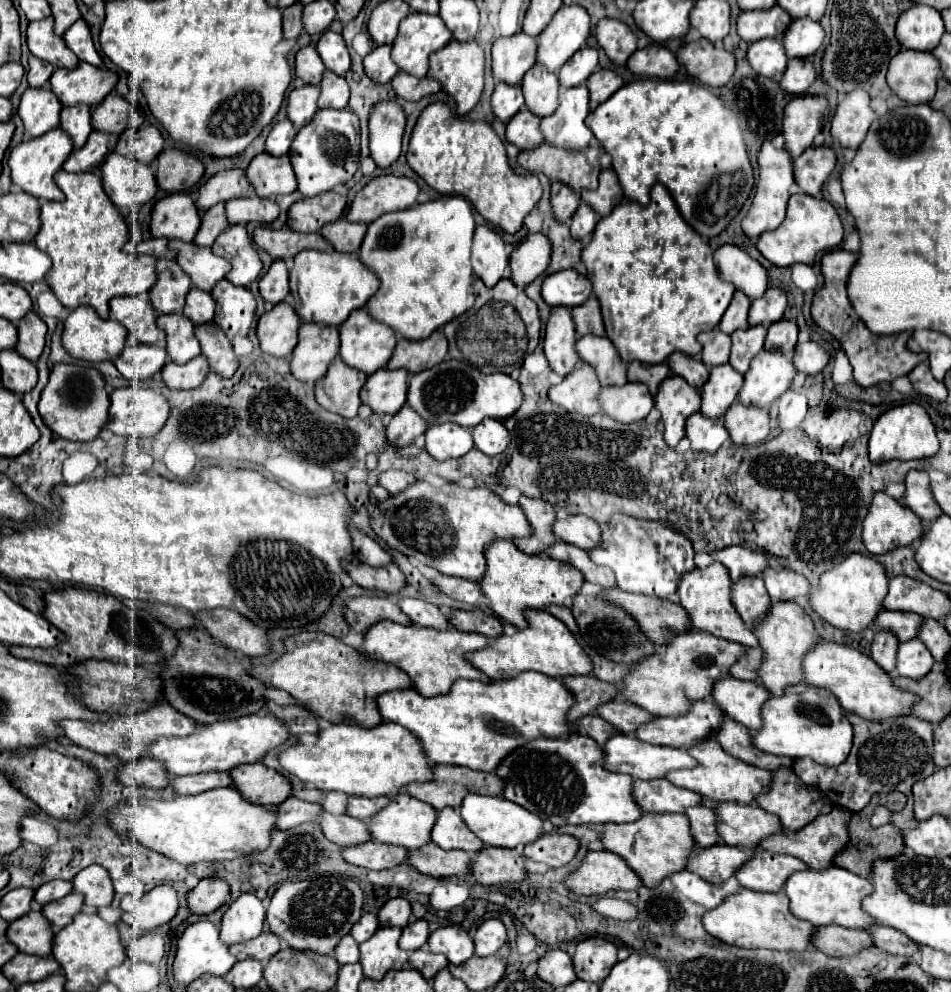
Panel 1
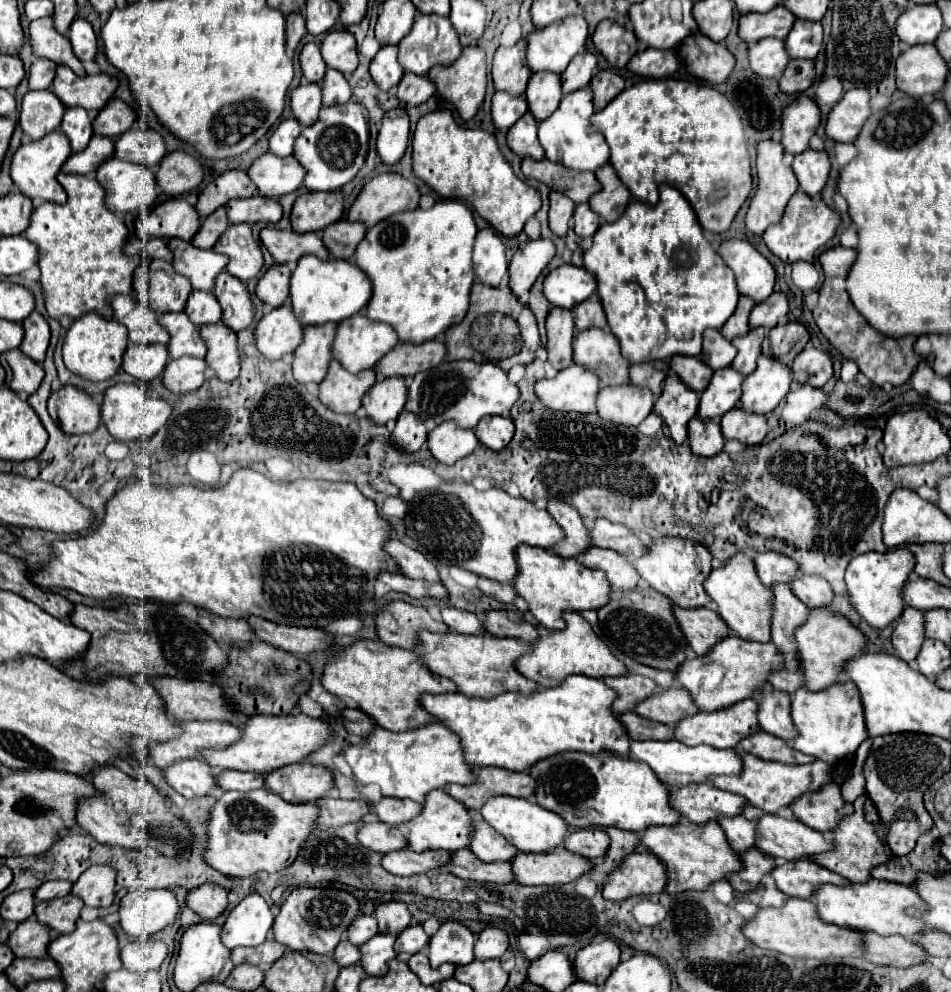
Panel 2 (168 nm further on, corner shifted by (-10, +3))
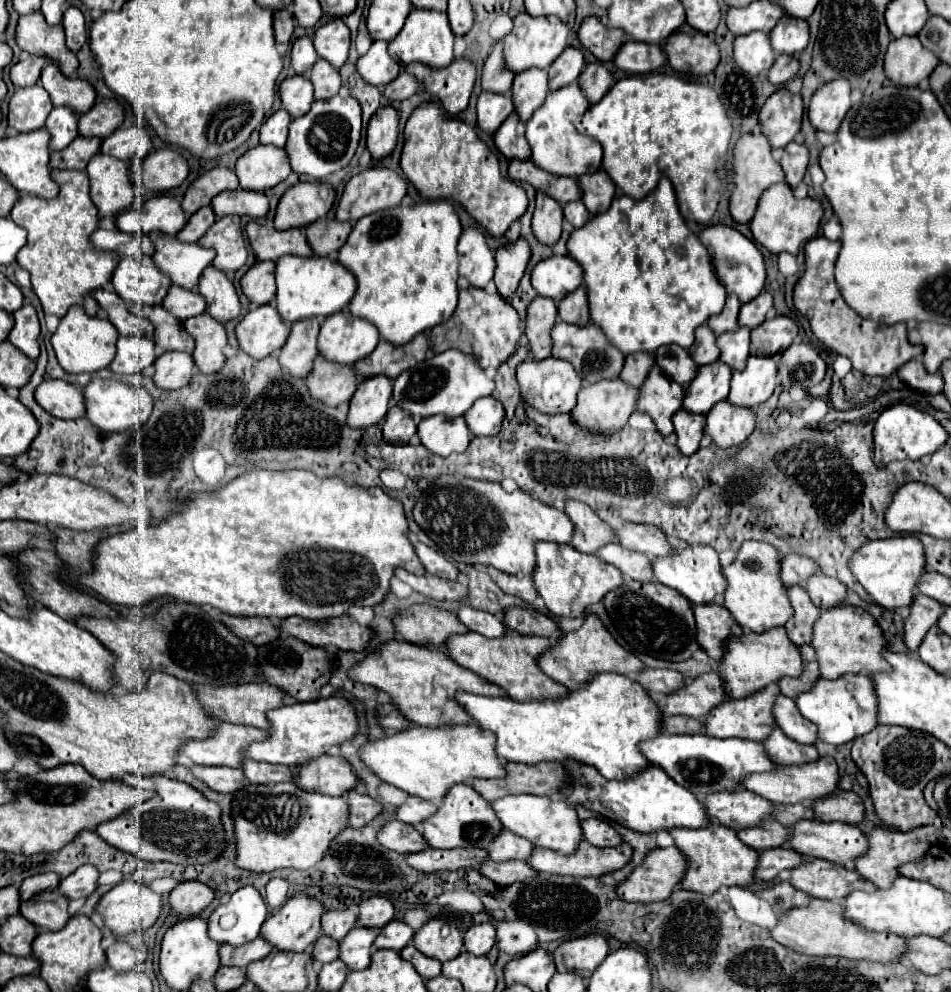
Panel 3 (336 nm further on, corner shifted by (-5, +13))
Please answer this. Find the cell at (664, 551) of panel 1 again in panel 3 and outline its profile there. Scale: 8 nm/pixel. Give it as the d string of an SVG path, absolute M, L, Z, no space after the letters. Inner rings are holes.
M697 544L685 550L675 550L675 556L657 558L653 562L653 570L655 570L657 582L669 588L675 588L693 604L711 604L711 602L723 604L723 590L727 584L725 584L723 568L719 564L719 554L711 546Z

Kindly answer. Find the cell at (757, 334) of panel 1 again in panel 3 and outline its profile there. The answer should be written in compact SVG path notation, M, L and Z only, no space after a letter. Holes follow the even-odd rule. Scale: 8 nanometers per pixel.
M739 328L735 332L725 332L717 338L721 350L721 362L729 364L731 370L743 370L749 356L749 328Z

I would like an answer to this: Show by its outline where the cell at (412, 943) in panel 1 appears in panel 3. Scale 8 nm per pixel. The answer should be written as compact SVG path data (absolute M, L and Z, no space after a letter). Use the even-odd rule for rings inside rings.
M391 920L385 928L379 930L377 940L373 942L373 946L375 946L377 950L389 948L389 950L399 952L399 950L403 950L403 948L411 942L413 934L415 934L413 928L407 926L405 922L401 922L401 920Z

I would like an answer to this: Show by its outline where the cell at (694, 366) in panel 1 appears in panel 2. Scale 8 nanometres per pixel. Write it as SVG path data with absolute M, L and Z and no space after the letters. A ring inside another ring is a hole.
M674 356L670 360L670 368L682 378L682 382L686 382L686 386L696 392L702 392L714 374L714 370L706 366L700 358L690 356Z

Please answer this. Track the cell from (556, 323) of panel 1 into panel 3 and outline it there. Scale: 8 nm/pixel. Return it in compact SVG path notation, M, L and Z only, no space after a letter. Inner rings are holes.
M537 296L529 308L525 318L525 336L529 340L531 352L535 360L545 360L551 356L551 328L557 322L557 304L549 298Z

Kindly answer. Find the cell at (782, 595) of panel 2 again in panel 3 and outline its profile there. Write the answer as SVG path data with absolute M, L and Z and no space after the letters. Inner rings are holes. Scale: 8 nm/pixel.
M791 586L787 590L789 594L789 600L791 600L791 606L795 610L793 618L787 622L785 630L787 630L787 636L789 640L793 640L797 646L803 646L803 644L809 644L811 642L811 632L813 632L813 624L817 620L817 616L821 616L821 608L817 608L809 594L801 588L801 586Z

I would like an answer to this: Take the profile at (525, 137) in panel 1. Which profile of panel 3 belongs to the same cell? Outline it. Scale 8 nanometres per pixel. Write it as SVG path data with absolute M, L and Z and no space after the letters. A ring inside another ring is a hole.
M515 112L495 132L495 146L507 160L529 160L531 148L525 138L525 126Z

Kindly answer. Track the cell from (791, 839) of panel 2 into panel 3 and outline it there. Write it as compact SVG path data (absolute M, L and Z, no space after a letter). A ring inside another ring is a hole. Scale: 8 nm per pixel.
M801 820L791 828L793 836L789 838L789 844L795 852L803 854L803 856L811 856L811 858L825 858L829 862L841 864L841 866L851 866L853 860L865 856L865 852L869 850L869 840L867 836L859 830L859 826L847 826L843 822L821 822L821 820Z

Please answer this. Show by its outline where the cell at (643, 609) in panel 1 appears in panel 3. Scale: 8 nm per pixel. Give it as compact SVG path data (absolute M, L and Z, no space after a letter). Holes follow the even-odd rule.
M693 604L693 614L697 620L699 646L711 660L721 660L725 640L729 640L729 636L741 636L743 628L719 604Z

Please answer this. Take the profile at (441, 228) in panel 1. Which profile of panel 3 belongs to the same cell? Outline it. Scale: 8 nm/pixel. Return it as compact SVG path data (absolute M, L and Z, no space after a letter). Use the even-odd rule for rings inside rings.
M445 200L397 206L363 216L355 222L347 242L339 250L337 262L357 278L357 292L349 302L349 312L373 322L383 340L405 344L413 336L449 320L457 306L457 240L461 224L455 208Z

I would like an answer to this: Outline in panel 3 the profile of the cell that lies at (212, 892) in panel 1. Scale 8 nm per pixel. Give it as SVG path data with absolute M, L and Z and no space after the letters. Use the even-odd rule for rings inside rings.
M187 880L171 890L169 906L177 916L191 918L191 916L199 916L199 912L213 902L213 896L215 892L207 884L199 880Z

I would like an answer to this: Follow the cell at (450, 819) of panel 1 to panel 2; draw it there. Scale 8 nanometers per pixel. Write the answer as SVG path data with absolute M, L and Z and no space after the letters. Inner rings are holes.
M476 818L472 822L474 830L470 834L470 850L482 860L482 862L494 862L494 860L512 860L512 856L518 852L506 838L502 838L496 830L488 826L482 818Z

